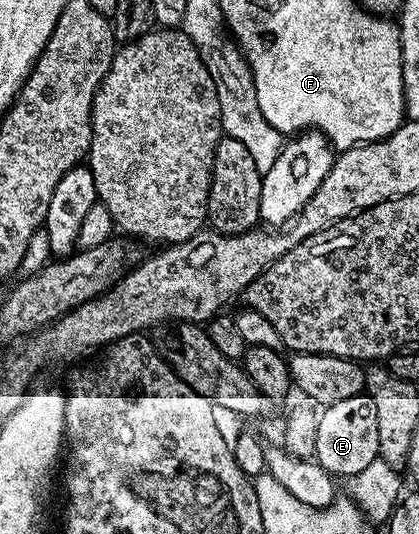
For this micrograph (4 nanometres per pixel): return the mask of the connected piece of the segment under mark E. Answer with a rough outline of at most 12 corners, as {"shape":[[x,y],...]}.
{"shape":[[376,402],[325,405],[313,459],[349,478],[379,459]]}

